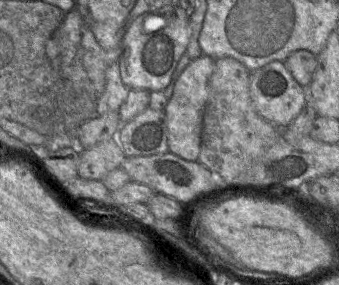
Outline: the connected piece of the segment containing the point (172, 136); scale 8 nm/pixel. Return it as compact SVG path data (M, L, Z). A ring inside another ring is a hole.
M210 56L191 60L175 82L173 94L164 110L168 151L188 161L198 161L201 147L204 109L208 100L209 81L214 70Z

